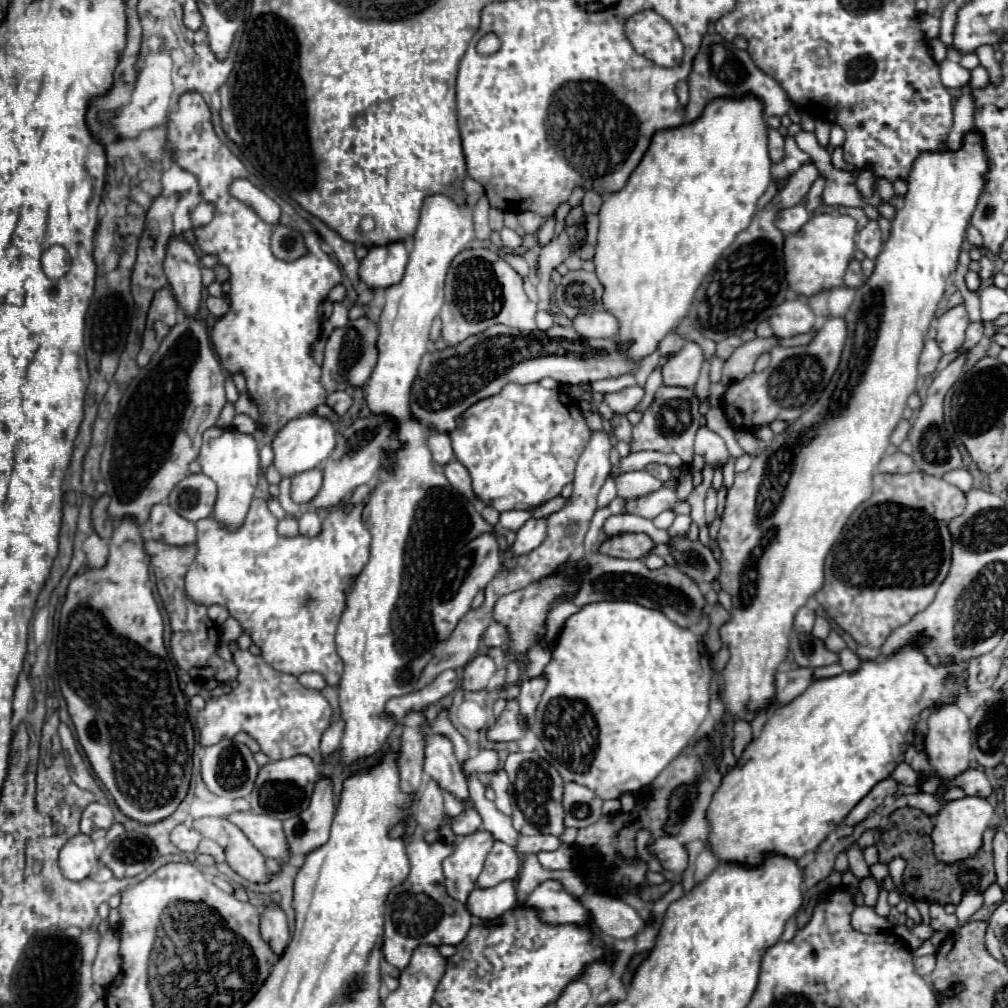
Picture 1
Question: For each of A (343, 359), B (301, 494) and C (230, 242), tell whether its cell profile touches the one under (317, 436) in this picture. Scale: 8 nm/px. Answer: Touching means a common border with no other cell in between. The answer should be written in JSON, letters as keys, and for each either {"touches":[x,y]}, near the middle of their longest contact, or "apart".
{"A":"apart","B":{"touches":[306,470]},"C":{"touches":[292,419]}}

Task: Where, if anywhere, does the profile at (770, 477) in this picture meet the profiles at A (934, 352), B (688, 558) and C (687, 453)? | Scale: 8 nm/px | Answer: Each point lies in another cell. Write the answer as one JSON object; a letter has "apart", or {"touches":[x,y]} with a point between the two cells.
{"A":{"touches":[919,358]},"B":{"touches":[720,567]},"C":"apart"}

